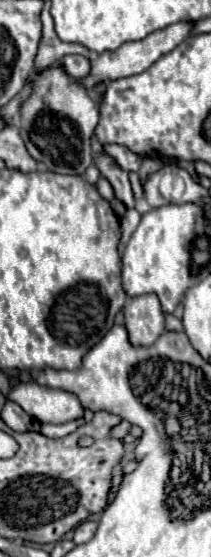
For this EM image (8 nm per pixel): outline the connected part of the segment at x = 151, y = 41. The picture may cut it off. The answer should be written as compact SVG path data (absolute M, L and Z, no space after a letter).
M180 21L180 23L168 25L166 29L158 29L158 31L150 33L150 35L146 35L146 37L140 39L140 41L130 41L130 43L118 47L116 51L100 53L98 57L92 59L92 71L90 71L90 75L88 75L86 79L80 79L80 83L82 83L86 89L92 89L92 85L96 85L98 81L130 77L130 75L136 75L136 73L146 71L154 61L158 61L162 55L170 53L176 45L180 45L180 43L192 33L192 27L194 27L194 21Z

